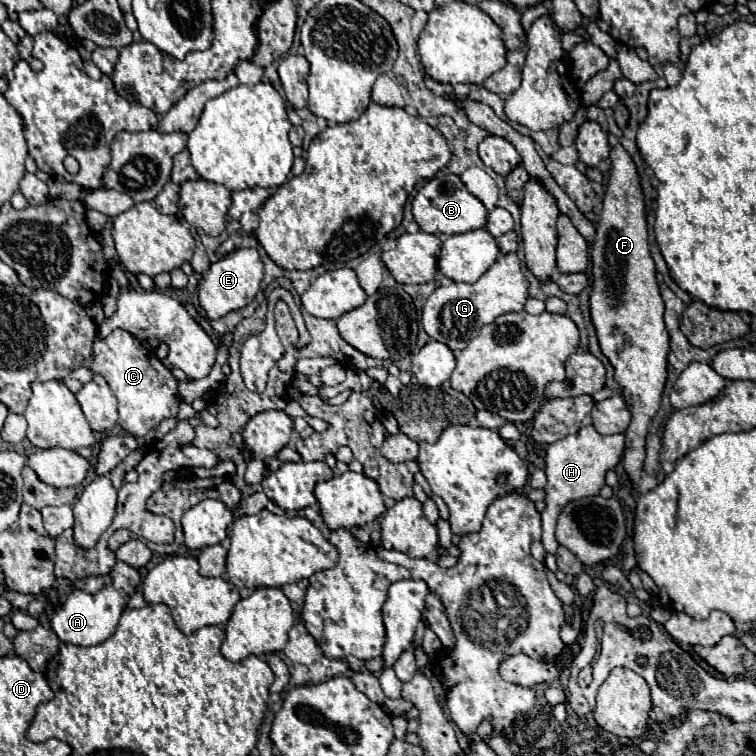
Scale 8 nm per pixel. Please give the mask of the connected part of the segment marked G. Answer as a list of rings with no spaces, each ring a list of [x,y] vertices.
[[[516,254],[498,256],[490,270],[486,270],[474,284],[450,282],[438,286],[424,304],[422,326],[430,338],[446,344],[452,352],[460,352],[476,338],[482,326],[508,312],[522,312],[528,298],[528,282],[522,274],[522,266]]]

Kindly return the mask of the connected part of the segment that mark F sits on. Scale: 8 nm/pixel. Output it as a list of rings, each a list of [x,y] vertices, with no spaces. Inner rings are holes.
[[[608,136],[610,142],[610,160],[612,172],[608,190],[602,200],[602,218],[596,226],[596,238],[592,246],[592,294],[590,294],[590,318],[596,328],[596,336],[600,342],[602,354],[614,366],[614,380],[622,388],[628,410],[632,412],[632,422],[626,430],[626,450],[624,450],[624,468],[630,476],[630,482],[636,486],[638,476],[642,472],[644,462],[644,438],[648,434],[648,424],[652,416],[660,408],[660,398],[666,382],[666,364],[668,364],[668,348],[670,334],[664,324],[664,300],[660,296],[660,288],[656,282],[656,266],[648,248],[648,228],[644,216],[644,196],[638,180],[636,166],[628,152],[620,146],[616,136]]]

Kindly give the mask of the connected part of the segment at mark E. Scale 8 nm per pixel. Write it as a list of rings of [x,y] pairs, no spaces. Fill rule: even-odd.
[[[240,248],[232,254],[228,254],[226,258],[212,262],[208,272],[202,276],[200,288],[198,288],[200,312],[204,314],[204,318],[220,320],[234,310],[246,308],[260,290],[262,274],[264,274],[264,266],[262,266],[262,260],[260,260],[256,248]]]

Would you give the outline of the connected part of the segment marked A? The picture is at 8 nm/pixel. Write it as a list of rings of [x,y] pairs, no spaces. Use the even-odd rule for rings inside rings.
[[[116,562],[110,576],[114,578],[112,584],[102,588],[96,596],[92,596],[84,590],[72,590],[70,596],[64,600],[62,608],[52,614],[50,626],[62,642],[76,644],[76,646],[94,646],[114,634],[118,620],[120,620],[120,614],[126,608],[126,600],[136,590],[136,586],[140,582],[140,572],[136,568],[130,568],[128,564]]]

